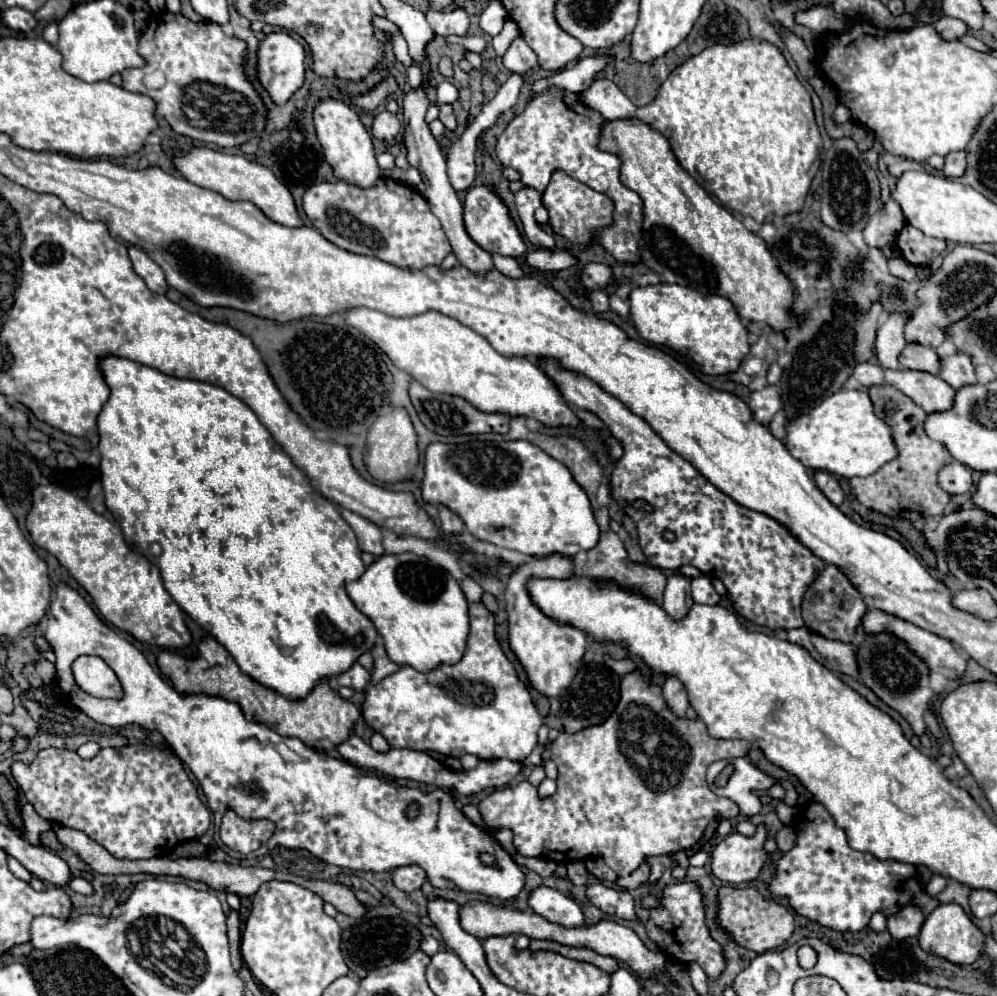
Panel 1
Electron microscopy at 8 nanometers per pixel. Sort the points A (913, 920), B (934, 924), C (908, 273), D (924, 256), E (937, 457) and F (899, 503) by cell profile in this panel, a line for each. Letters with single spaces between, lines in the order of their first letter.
A
B
C
D
E F

